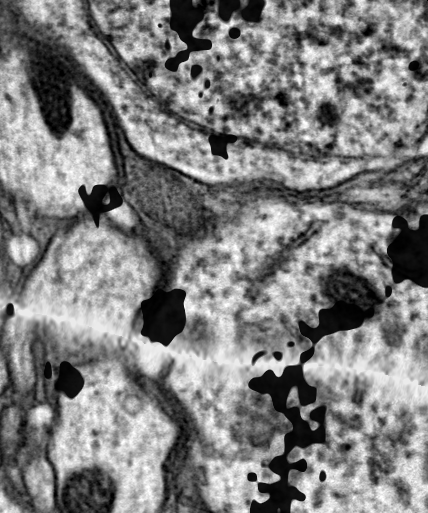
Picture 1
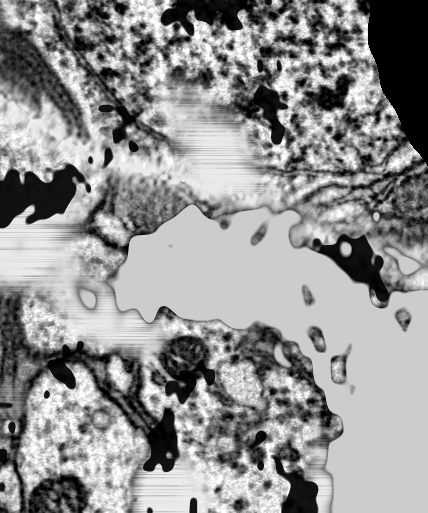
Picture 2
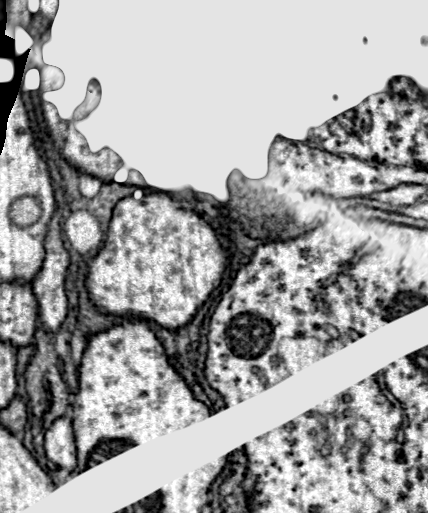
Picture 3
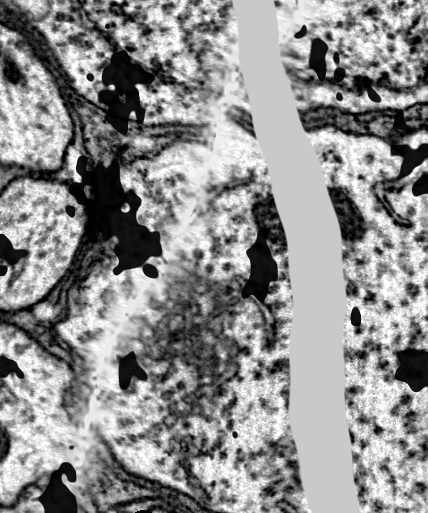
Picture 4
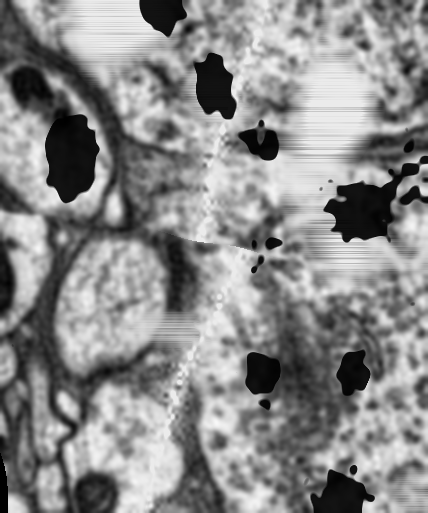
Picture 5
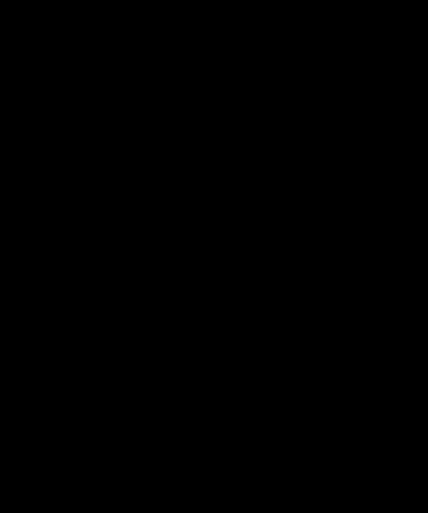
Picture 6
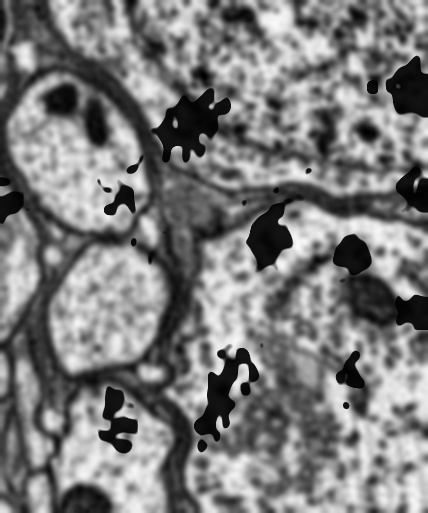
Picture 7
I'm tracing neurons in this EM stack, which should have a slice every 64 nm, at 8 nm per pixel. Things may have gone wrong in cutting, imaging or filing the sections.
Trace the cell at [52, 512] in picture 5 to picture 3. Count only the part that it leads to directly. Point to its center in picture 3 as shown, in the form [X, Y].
[60, 442]

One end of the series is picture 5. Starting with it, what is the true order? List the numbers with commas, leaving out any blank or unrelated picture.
5, 4, 7, 1, 2, 3

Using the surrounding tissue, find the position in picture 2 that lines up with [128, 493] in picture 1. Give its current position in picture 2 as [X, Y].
[95, 508]

